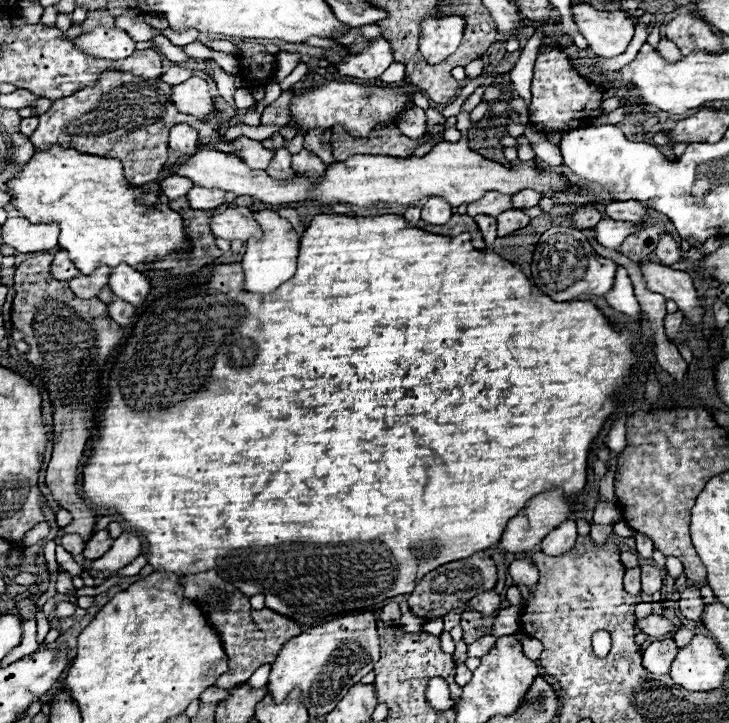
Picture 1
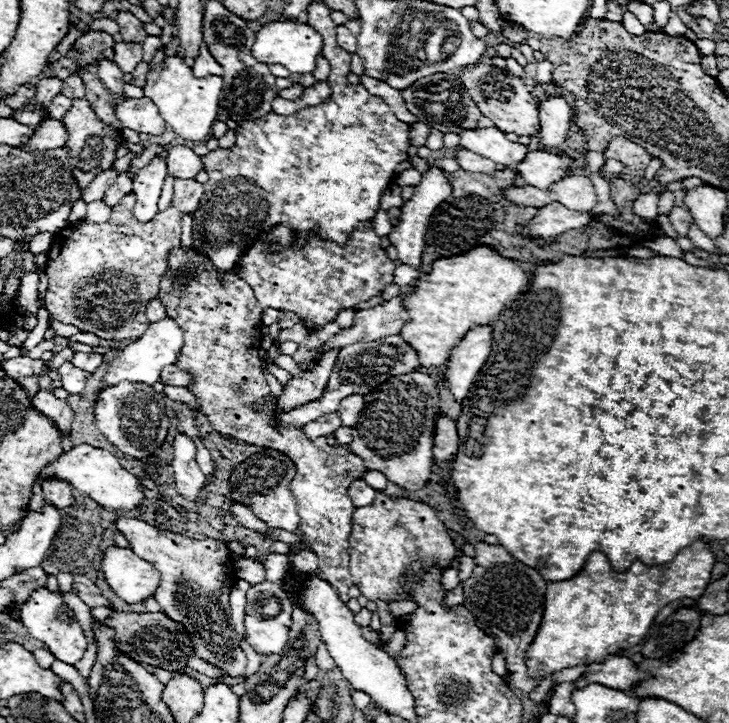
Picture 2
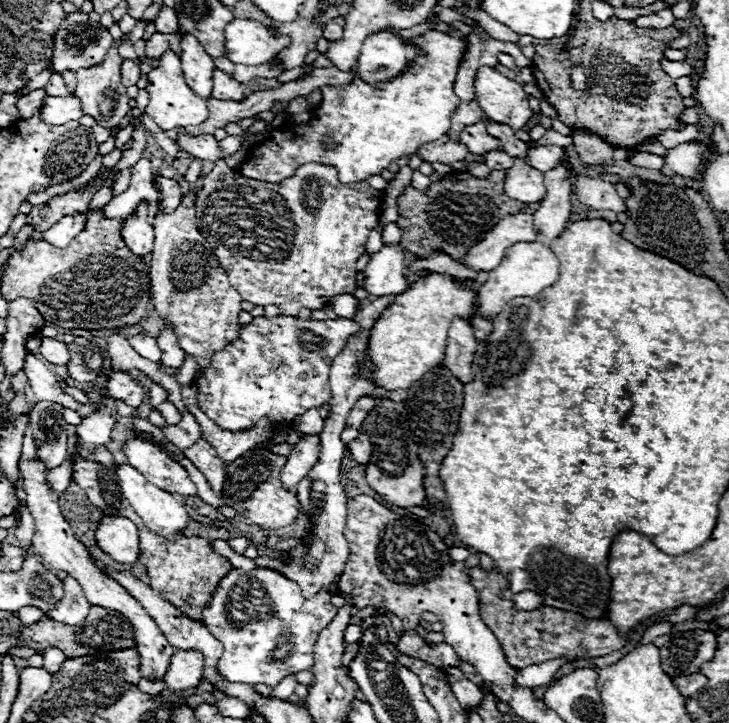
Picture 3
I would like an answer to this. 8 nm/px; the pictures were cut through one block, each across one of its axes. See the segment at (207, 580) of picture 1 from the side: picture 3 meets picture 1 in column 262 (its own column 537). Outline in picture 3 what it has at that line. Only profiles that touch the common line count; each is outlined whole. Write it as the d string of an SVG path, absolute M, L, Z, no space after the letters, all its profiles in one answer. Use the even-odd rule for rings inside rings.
M480 566L470 568L470 580L478 592L480 614L488 628L494 632L498 642L504 648L504 654L512 666L518 670L530 664L542 664L560 656L606 656L610 652L622 650L628 642L628 636L620 636L616 626L610 620L592 620L586 622L582 616L572 612L562 612L554 608L538 608L538 610L520 610L512 604L512 592L508 580L498 570L484 572Z

